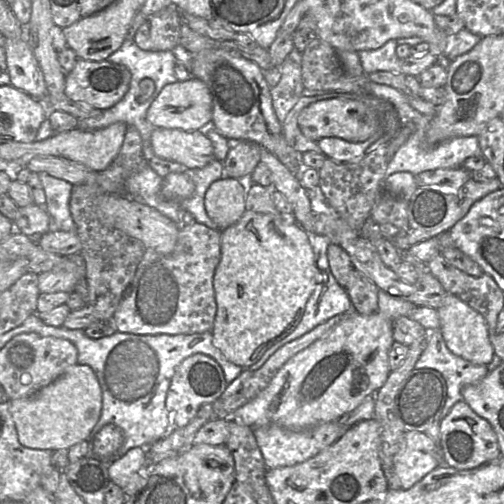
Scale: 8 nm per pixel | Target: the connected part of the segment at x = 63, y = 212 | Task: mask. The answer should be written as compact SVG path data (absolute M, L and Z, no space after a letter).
M39 173L46 194L45 209L52 219L53 228L65 232L76 232L76 225L69 209L73 185L66 180Z

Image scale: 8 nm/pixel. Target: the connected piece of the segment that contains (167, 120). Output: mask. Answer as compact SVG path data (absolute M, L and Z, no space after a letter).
M191 77L165 85L146 112L146 120L164 129L199 130L212 122L212 97L206 84Z

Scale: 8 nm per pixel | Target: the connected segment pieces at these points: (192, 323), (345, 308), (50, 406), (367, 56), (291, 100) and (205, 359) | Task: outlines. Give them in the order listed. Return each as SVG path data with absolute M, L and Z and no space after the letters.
M196 221L180 226L175 250L170 255L161 255L146 249L137 266L128 292L122 298L112 318L118 332L157 335L195 334L212 331L217 305L213 278L221 258L221 230L212 229Z
M311 234L311 245L315 256L315 263L317 267L317 285L310 296L305 310L297 324L297 326L284 338L274 343L266 352L261 356L261 358L253 364L251 367L247 367L245 369L255 371L260 369L265 362L269 359L271 355L273 355L280 347L284 344L295 340L307 332L314 329L316 326L326 322L336 315L345 315L352 310L352 303L349 299L349 296L345 290L335 279L327 257L327 249L328 246L333 243L332 239L318 234Z
M75 364L35 394L10 400L10 412L21 445L31 449L68 450L91 438L102 410L102 391L88 365Z
M391 39L380 48L358 51L364 73L367 75L377 71L401 73L401 59L396 54L398 45L397 39Z
M285 60L279 67L280 82L270 89L272 105L279 122L283 123L289 111L303 96L305 89L302 82L301 64Z
M196 353L184 359L176 368L166 396L165 406L172 419L173 428L188 425L204 404L218 399L228 383L221 366L210 356Z

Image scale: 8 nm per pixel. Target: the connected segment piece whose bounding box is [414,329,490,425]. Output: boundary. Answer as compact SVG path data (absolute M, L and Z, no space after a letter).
M426 329L427 346L415 363L415 369L432 368L442 374L447 386L446 400L443 410L438 419L438 425L441 420L449 413L452 407L462 400L462 389L470 384L474 384L482 380L490 372L487 365L473 364L455 354L447 347L440 329Z

